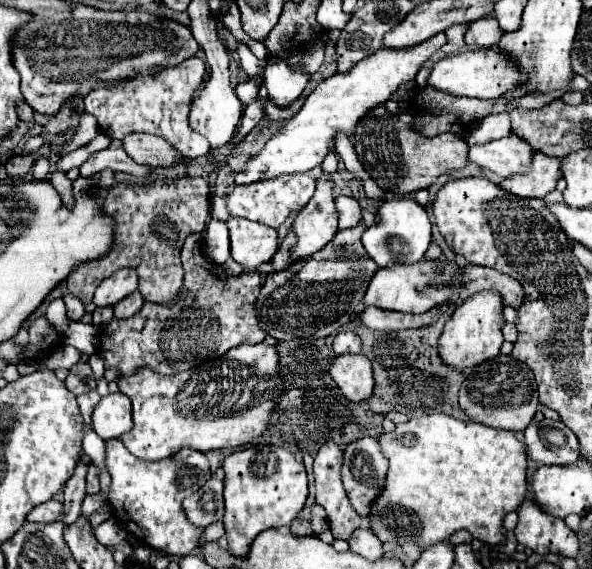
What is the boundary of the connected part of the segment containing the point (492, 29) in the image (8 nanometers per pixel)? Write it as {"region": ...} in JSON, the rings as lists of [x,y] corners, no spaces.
{"region":[[[494,17],[472,21],[464,33],[464,43],[470,47],[498,47],[502,39],[502,29]]]}

